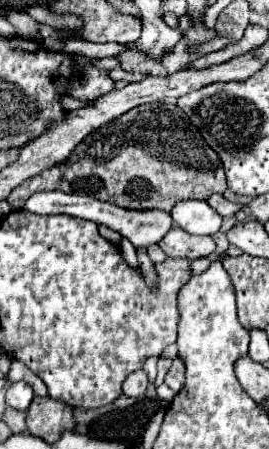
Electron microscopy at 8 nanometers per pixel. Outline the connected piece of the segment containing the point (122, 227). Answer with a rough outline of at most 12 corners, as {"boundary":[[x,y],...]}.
{"boundary":[[37,193],[23,209],[107,225],[137,249],[159,243],[173,219],[125,211],[89,195]]}

